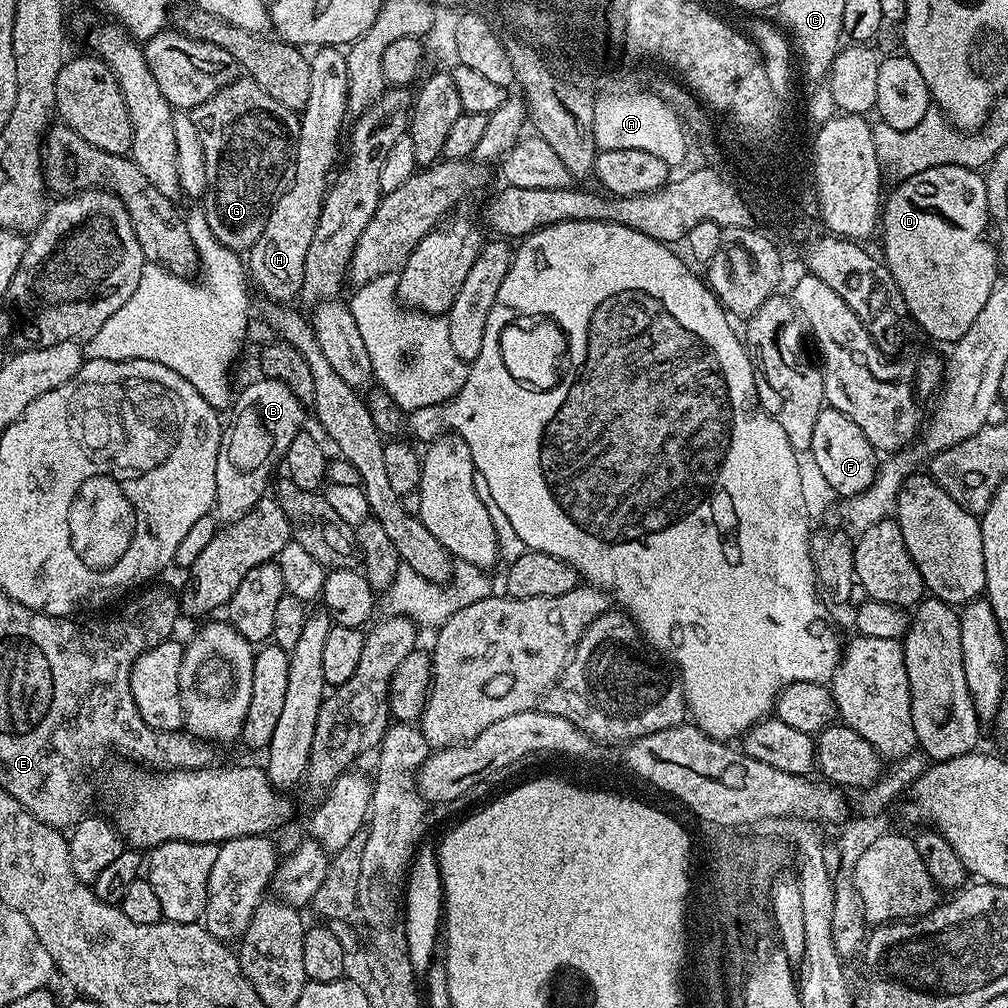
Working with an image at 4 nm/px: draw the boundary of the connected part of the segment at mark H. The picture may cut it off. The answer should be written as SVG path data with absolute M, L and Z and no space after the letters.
M336 46L317 48L311 53L308 65L310 98L306 98L306 106L299 113L300 137L296 147L294 178L270 210L270 218L266 218L262 234L246 256L251 279L252 276L256 279L257 286L272 302L292 302L300 295L306 250L310 250L310 238L314 238L314 230L322 214L324 195L328 193L330 175L334 170L332 166L342 152L340 131L344 128L344 119L350 116L345 53Z

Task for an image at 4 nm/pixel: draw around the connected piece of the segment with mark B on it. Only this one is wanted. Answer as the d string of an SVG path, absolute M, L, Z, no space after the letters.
M259 378L239 389L231 405L232 425L225 427L220 441L220 453L214 470L216 503L214 515L221 525L240 520L269 491L272 471L281 467L290 442L305 427L305 405L300 403L290 386L277 380Z

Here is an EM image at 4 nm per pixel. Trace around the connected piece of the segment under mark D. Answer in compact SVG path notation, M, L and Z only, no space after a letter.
M947 164L905 176L897 184L900 185L889 196L887 193L882 204L883 263L896 279L917 325L936 340L955 342L974 326L974 318L978 318L998 282L998 256L993 245L992 248L988 245L988 236L984 233L990 228L984 177L975 168Z

